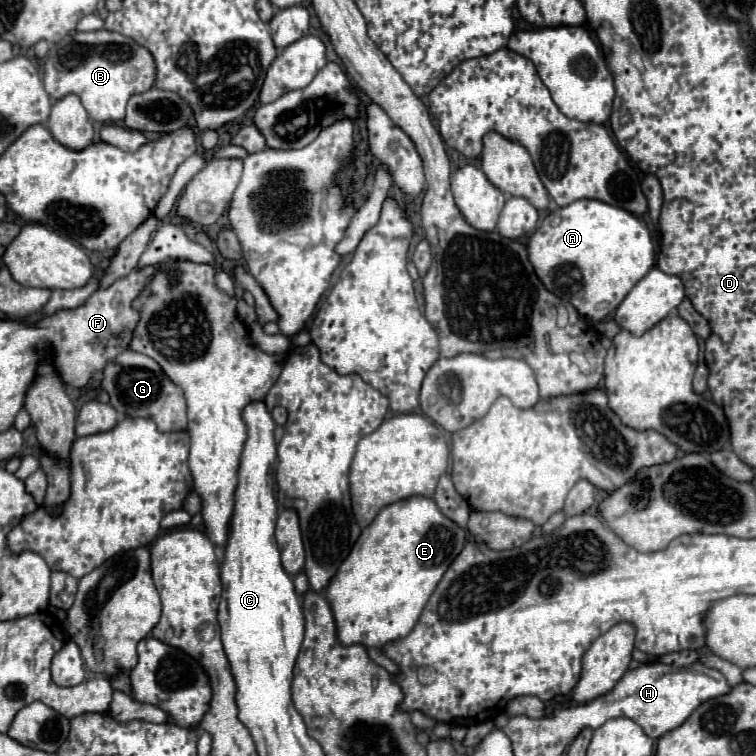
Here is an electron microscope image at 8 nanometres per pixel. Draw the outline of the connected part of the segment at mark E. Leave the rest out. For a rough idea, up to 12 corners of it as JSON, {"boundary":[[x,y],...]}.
{"boundary":[[432,498],[378,512],[326,588],[338,640],[410,634],[466,544]]}

